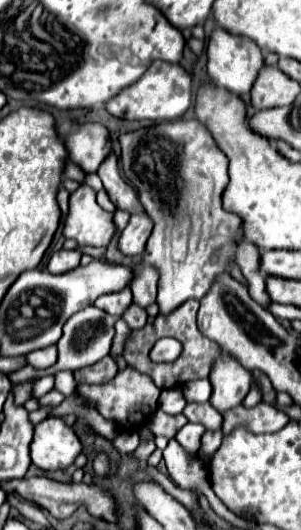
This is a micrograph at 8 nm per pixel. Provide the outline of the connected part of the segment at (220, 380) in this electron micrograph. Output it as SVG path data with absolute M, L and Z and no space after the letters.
M221 349L219 357L213 361L211 375L209 375L213 393L211 393L211 405L219 409L221 413L241 405L243 397L249 393L253 377L251 373L227 351Z

